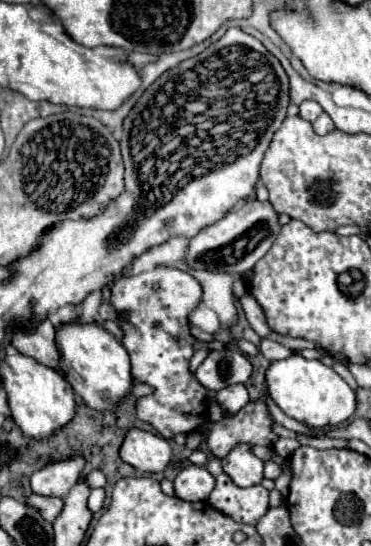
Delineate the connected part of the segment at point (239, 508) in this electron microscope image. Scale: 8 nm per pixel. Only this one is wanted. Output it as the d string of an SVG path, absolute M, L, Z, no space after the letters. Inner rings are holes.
M221 473L215 479L215 489L209 495L209 503L239 523L257 525L269 509L269 491L261 485L241 489L225 473Z

